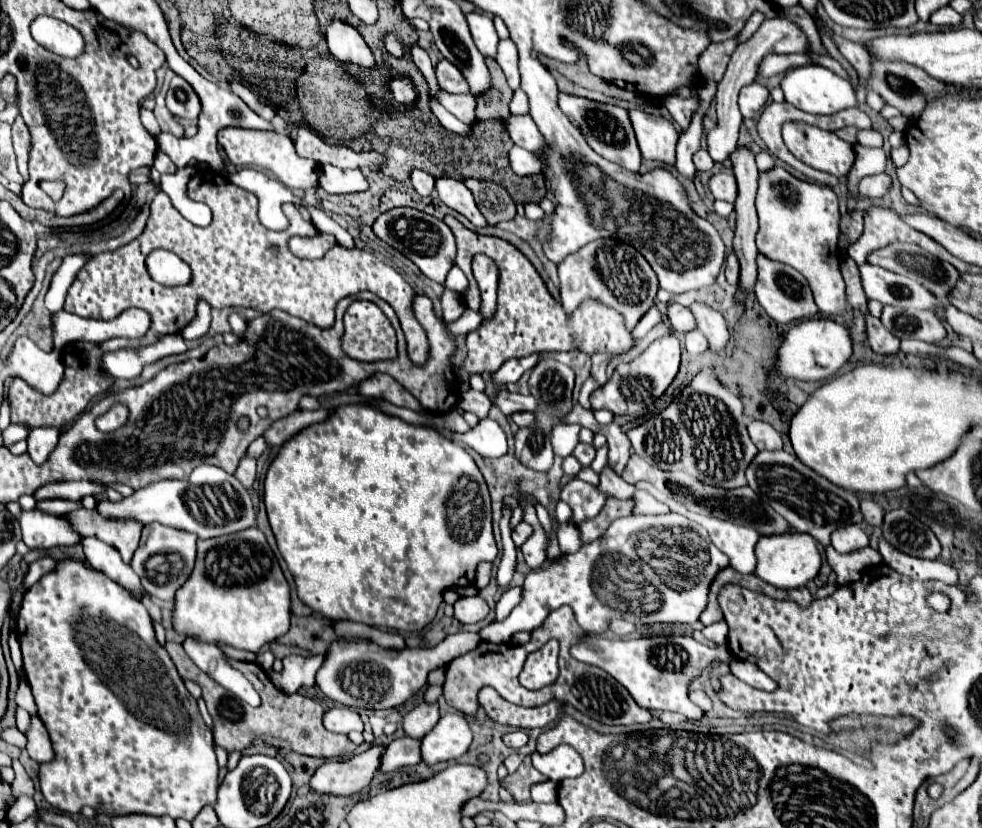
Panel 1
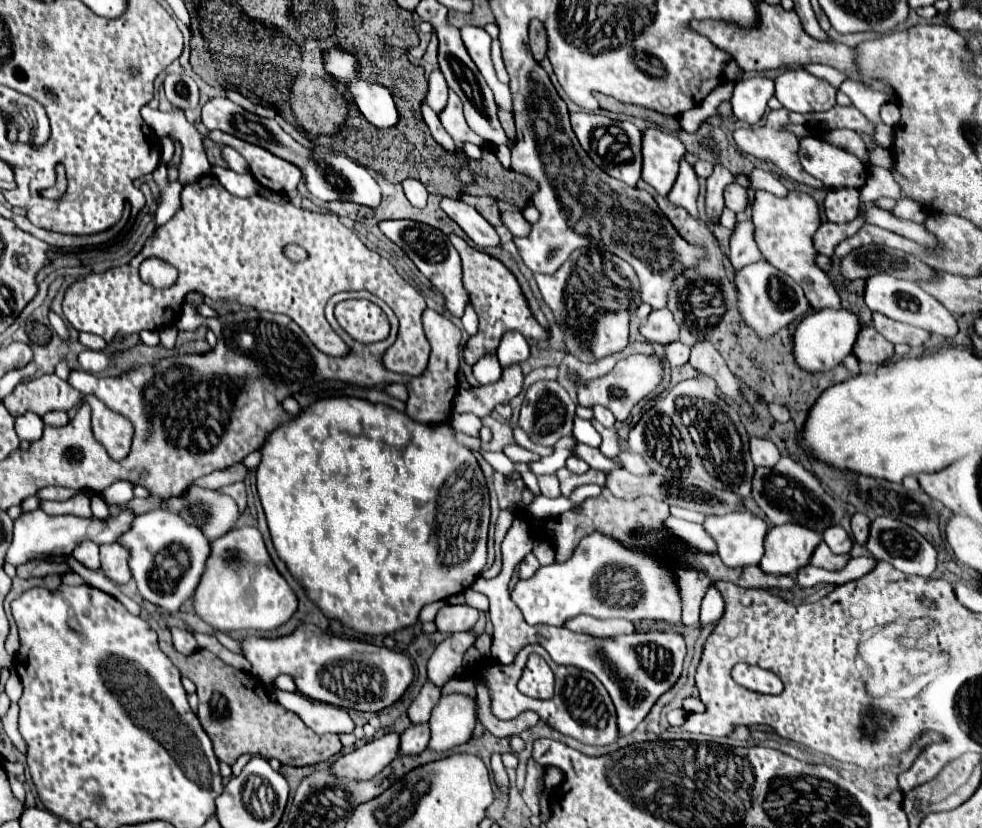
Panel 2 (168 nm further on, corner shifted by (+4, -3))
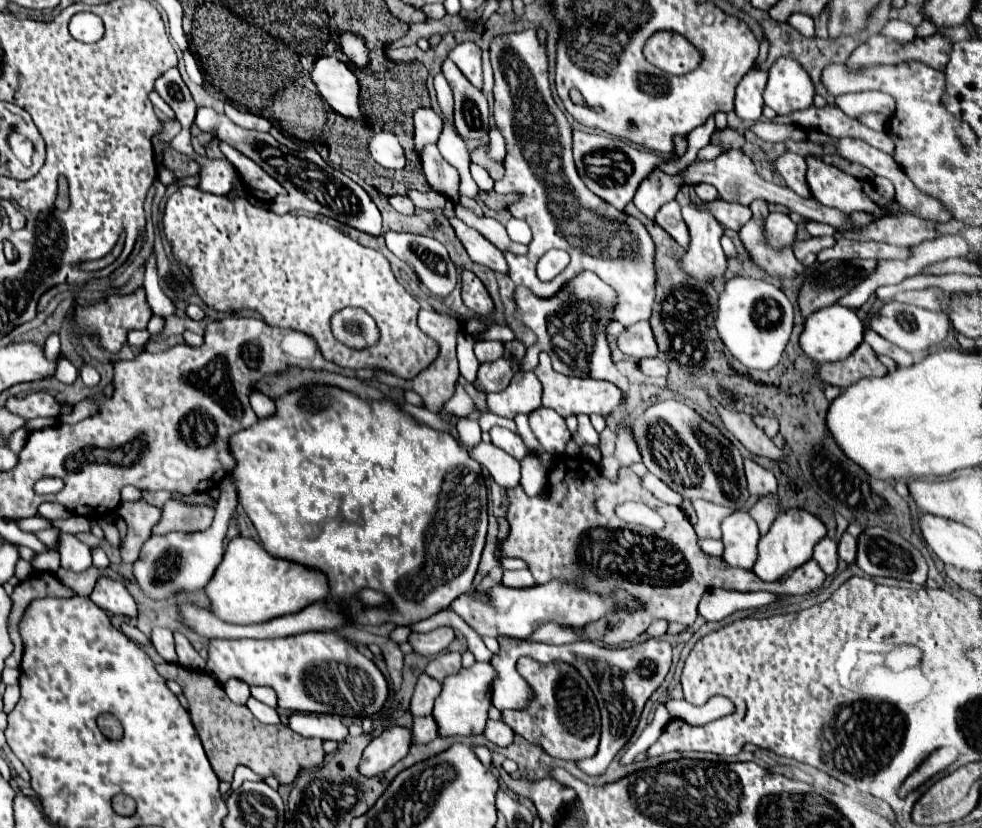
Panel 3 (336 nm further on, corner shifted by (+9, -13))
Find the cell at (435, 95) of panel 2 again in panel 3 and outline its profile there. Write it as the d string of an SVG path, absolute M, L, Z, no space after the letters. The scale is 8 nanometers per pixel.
M420 107L414 111L414 149L420 155L426 143L436 143L442 131L442 119L432 107Z

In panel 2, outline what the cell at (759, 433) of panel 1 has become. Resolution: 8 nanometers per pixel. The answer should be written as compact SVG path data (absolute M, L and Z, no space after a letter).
M751 437L751 459L755 467L773 467L779 463L781 455L771 441Z

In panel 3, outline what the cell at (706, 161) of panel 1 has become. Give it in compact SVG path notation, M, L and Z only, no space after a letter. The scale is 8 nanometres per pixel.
M698 183L694 189L696 189L696 195L698 195L702 201L714 201L714 199L718 197L716 187L712 187L712 185L708 185L708 183Z

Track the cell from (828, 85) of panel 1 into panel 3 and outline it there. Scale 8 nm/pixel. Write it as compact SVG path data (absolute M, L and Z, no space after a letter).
M780 57L772 69L768 71L768 85L764 91L764 103L776 111L776 115L790 115L794 111L802 111L814 105L814 83L802 65L790 57Z

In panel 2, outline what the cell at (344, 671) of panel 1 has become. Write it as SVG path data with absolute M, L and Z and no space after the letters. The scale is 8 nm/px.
M311 623L273 639L247 635L241 641L241 653L251 663L251 673L265 685L271 685L277 675L289 675L301 695L343 709L381 711L393 705L413 681L413 665L403 653L357 639L335 637Z

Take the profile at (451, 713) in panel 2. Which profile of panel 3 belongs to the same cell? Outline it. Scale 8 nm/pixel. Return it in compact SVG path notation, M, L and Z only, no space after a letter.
M474 663L470 669L460 669L458 675L446 677L442 693L436 697L432 711L432 717L436 719L438 725L438 737L452 737L452 735L468 737L484 731L492 695L492 679L494 669L490 667L490 663Z

